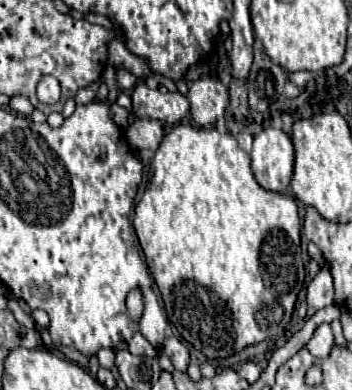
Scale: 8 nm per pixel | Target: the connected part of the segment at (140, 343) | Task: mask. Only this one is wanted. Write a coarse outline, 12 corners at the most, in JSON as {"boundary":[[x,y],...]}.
{"boundary":[[140,332],[128,342],[128,352],[136,356],[156,356],[158,350]]}

